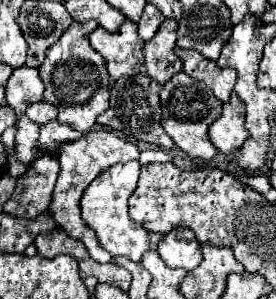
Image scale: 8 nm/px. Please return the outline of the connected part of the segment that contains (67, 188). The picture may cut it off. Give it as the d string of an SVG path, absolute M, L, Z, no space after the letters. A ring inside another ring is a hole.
M90 131L90 133L84 133L78 141L72 141L72 143L62 143L60 145L60 155L58 155L58 161L60 161L60 175L58 175L58 183L54 187L54 193L52 193L52 203L48 205L48 213L50 217L56 221L56 225L60 229L64 229L70 237L74 239L80 239L90 257L98 263L112 263L112 257L108 251L102 251L100 249L100 243L96 241L96 235L92 229L88 229L88 225L82 221L80 217L80 197L84 193L84 189L106 169L110 169L112 165L116 163L126 163L126 161L132 161L132 159L138 159L140 157L140 149L126 141L126 139L120 139L116 137L114 133L110 131Z

